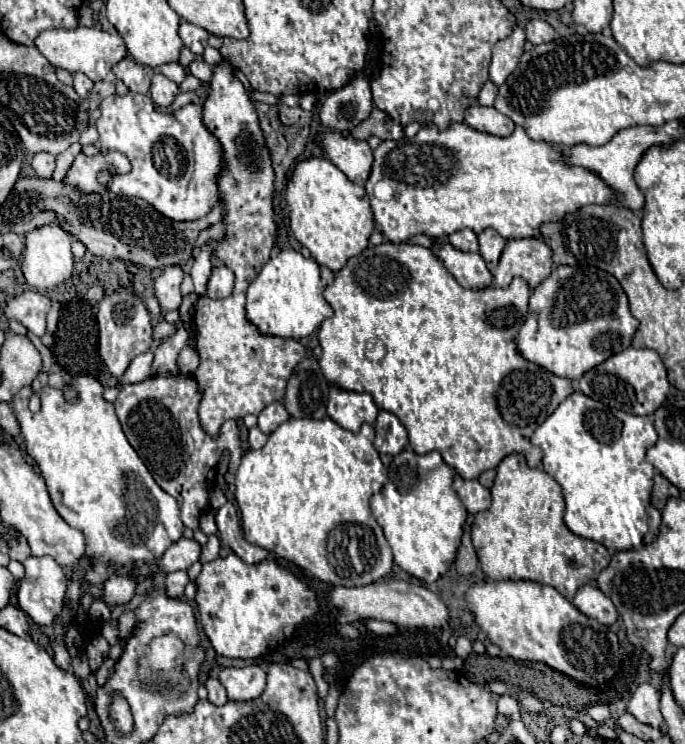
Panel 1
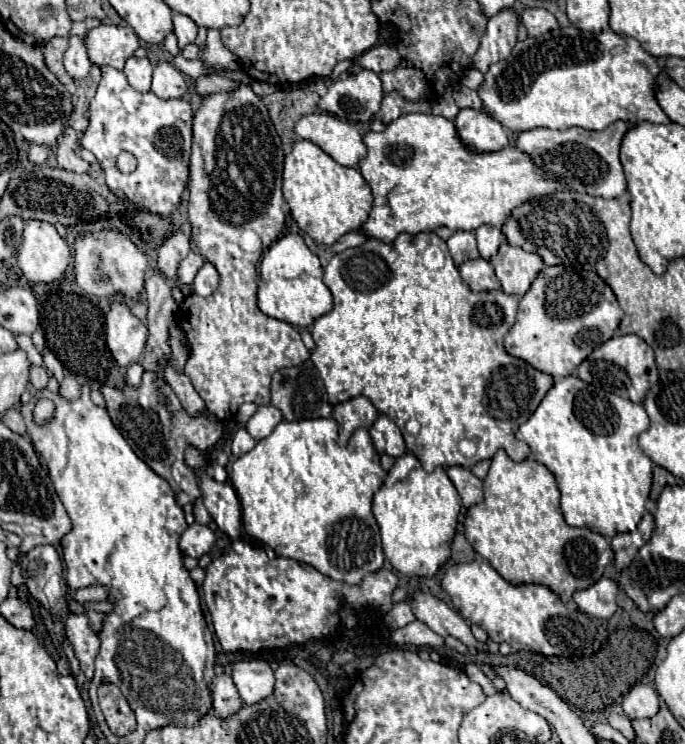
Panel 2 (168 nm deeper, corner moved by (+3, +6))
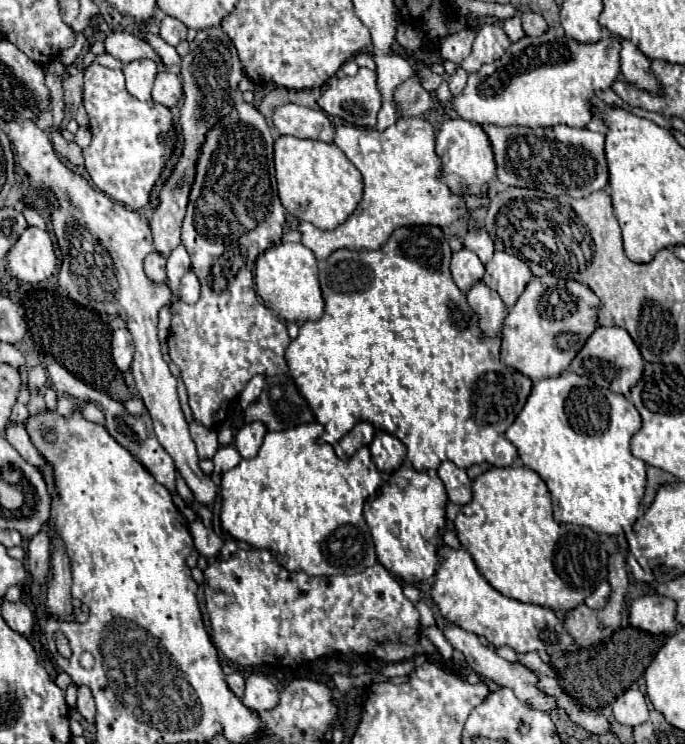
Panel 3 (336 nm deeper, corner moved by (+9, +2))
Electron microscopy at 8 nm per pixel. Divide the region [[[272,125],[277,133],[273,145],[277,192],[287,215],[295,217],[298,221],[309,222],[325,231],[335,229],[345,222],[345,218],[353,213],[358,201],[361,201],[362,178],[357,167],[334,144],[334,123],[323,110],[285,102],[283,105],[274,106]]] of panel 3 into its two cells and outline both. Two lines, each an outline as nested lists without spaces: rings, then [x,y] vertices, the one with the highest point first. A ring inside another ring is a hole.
[[[292,102],[274,106],[272,125],[277,135],[292,135],[298,139],[319,139],[332,143],[334,123],[323,110],[311,109]]]
[[[275,135],[274,168],[277,192],[287,215],[330,231],[357,208],[362,198],[362,178],[357,167],[337,145],[319,139]]]

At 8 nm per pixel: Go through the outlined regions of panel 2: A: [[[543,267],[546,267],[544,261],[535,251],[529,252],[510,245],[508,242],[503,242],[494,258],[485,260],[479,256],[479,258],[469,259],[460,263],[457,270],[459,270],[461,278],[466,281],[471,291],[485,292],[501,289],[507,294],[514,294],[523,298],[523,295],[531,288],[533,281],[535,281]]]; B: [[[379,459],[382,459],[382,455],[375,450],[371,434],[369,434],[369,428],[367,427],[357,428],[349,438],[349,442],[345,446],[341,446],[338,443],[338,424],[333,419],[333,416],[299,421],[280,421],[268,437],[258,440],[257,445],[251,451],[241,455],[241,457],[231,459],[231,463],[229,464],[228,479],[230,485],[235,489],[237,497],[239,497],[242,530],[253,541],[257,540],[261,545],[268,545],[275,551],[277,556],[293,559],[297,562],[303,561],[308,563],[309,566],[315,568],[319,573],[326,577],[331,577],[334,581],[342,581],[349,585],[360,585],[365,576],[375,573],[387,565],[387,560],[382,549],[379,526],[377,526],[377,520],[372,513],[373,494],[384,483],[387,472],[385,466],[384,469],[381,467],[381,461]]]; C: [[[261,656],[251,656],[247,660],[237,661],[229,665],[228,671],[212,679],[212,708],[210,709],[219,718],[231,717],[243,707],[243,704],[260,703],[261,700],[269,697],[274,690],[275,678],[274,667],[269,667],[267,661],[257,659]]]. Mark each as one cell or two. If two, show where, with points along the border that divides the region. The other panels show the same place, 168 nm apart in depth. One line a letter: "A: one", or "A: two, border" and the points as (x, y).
A: two, border (490, 260), (494, 274), (500, 288)
B: one
C: two, border (228, 670), (238, 697), (244, 703)

